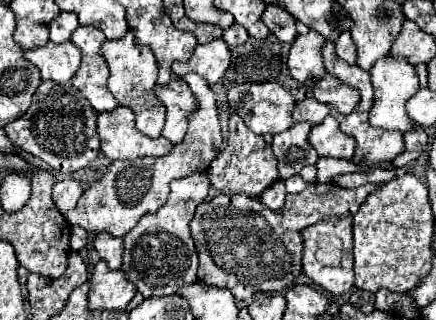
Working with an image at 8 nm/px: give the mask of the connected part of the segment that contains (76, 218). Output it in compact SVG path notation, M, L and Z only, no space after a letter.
M197 74L175 76L175 78L185 80L199 100L199 110L195 110L189 116L189 130L185 134L185 140L173 148L173 154L167 154L163 158L137 158L133 162L125 162L125 160L111 162L107 172L83 192L77 206L65 214L71 226L81 226L91 234L109 232L121 238L131 228L135 228L135 224L141 220L143 214L157 212L167 202L171 180L185 178L193 172L205 172L209 168L209 162L215 160L215 156L223 146L223 132L217 118L215 96L209 84Z

